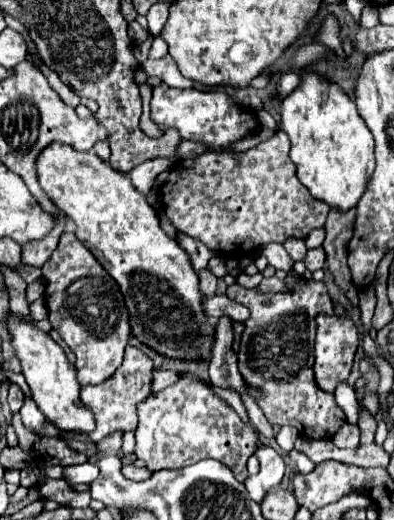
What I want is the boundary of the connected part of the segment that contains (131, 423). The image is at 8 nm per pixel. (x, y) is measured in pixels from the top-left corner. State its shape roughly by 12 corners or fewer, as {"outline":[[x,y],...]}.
{"outline":[[128,346],[112,378],[82,388],[96,444],[136,430],[136,404],[152,394],[152,360]]}

